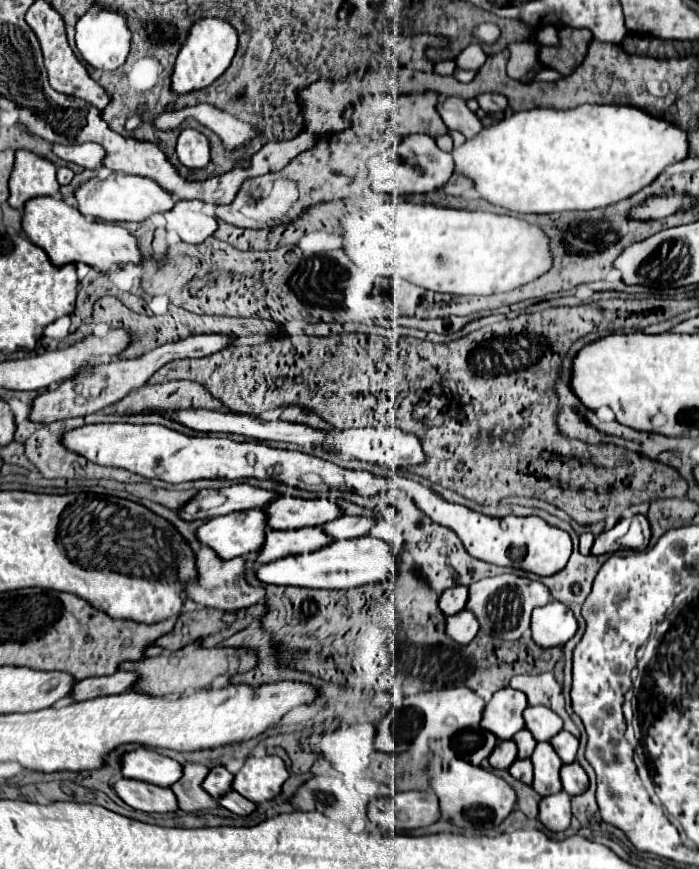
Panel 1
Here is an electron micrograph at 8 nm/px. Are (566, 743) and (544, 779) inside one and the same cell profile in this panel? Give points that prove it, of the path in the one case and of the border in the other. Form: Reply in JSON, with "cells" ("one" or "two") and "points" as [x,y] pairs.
{"cells":"two","points":[[549,741],[549,744],[553,746],[555,752],[557,752],[559,758],[561,758],[561,760],[564,763]]}

